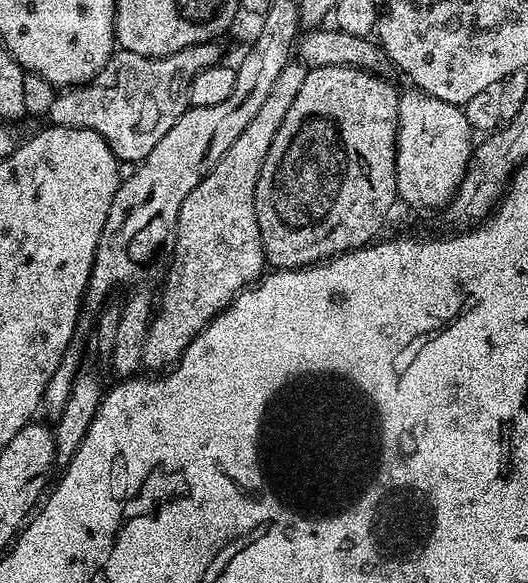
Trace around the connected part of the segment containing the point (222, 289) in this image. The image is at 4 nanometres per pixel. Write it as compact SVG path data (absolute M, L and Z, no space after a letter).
M291 62L280 70L276 83L268 94L268 99L260 106L260 111L253 116L252 122L244 126L240 138L228 146L228 150L212 166L210 173L201 180L184 198L178 215L178 226L172 236L174 244L174 261L166 272L166 285L162 288L162 301L156 304L156 311L150 317L146 341L143 346L141 367L146 370L166 370L178 363L184 350L202 333L202 329L218 315L222 309L234 301L239 292L251 287L263 275L264 253L260 226L256 222L256 206L254 205L254 187L260 178L260 170L264 158L268 158L268 146L272 146L272 138L276 138L276 130L280 130L280 122L284 122L296 94L300 94L300 86L304 86L307 67L301 62Z

